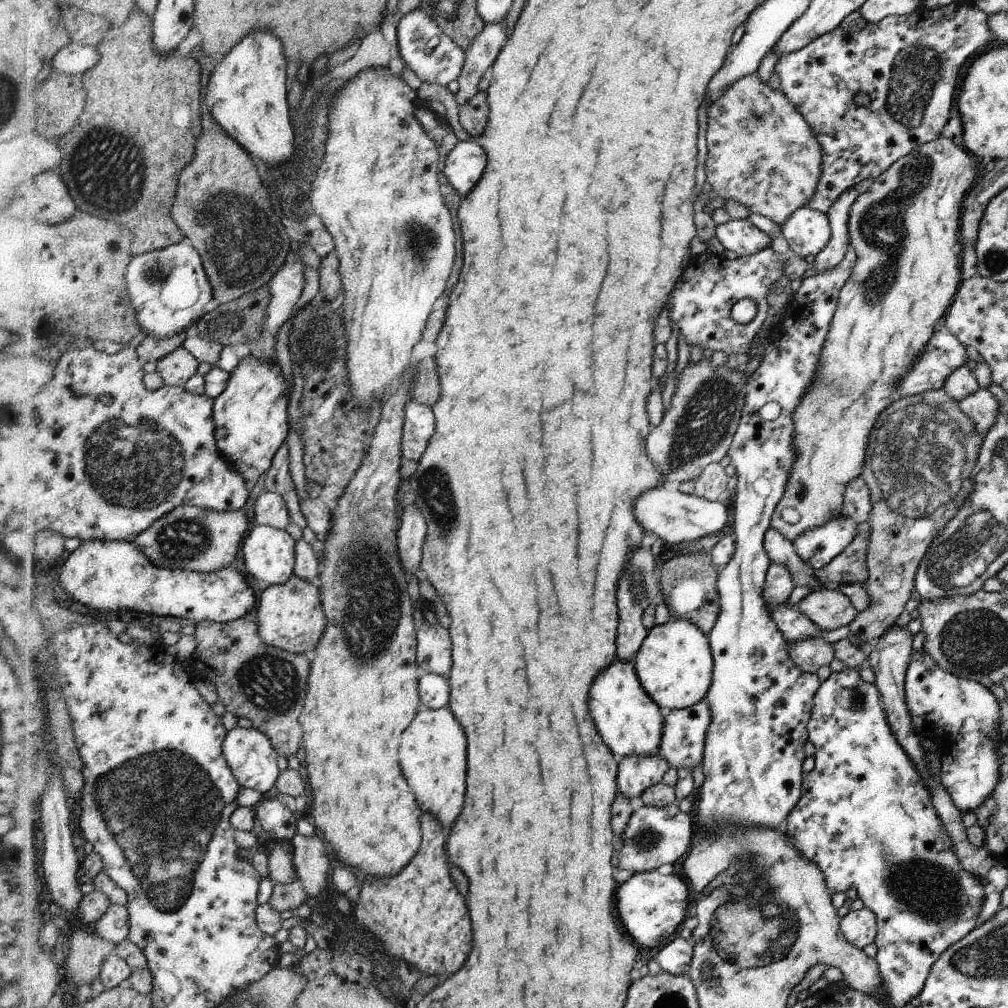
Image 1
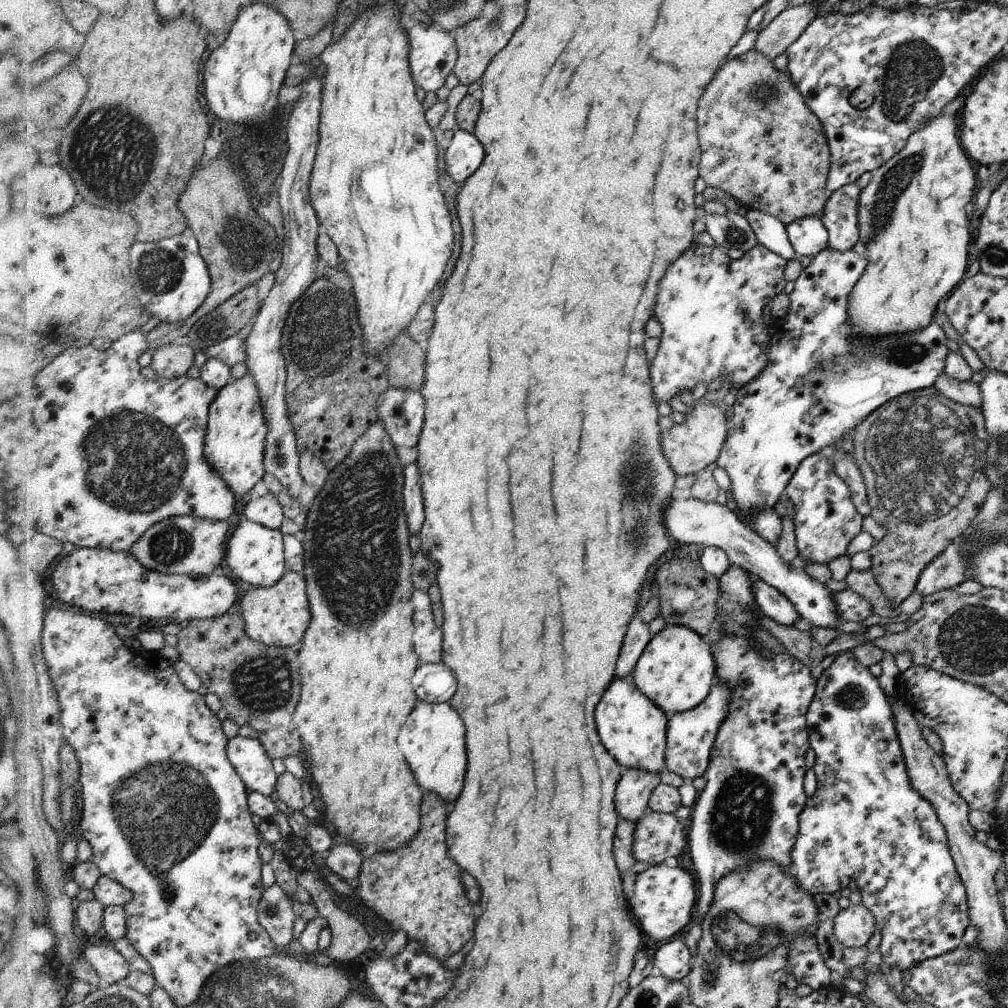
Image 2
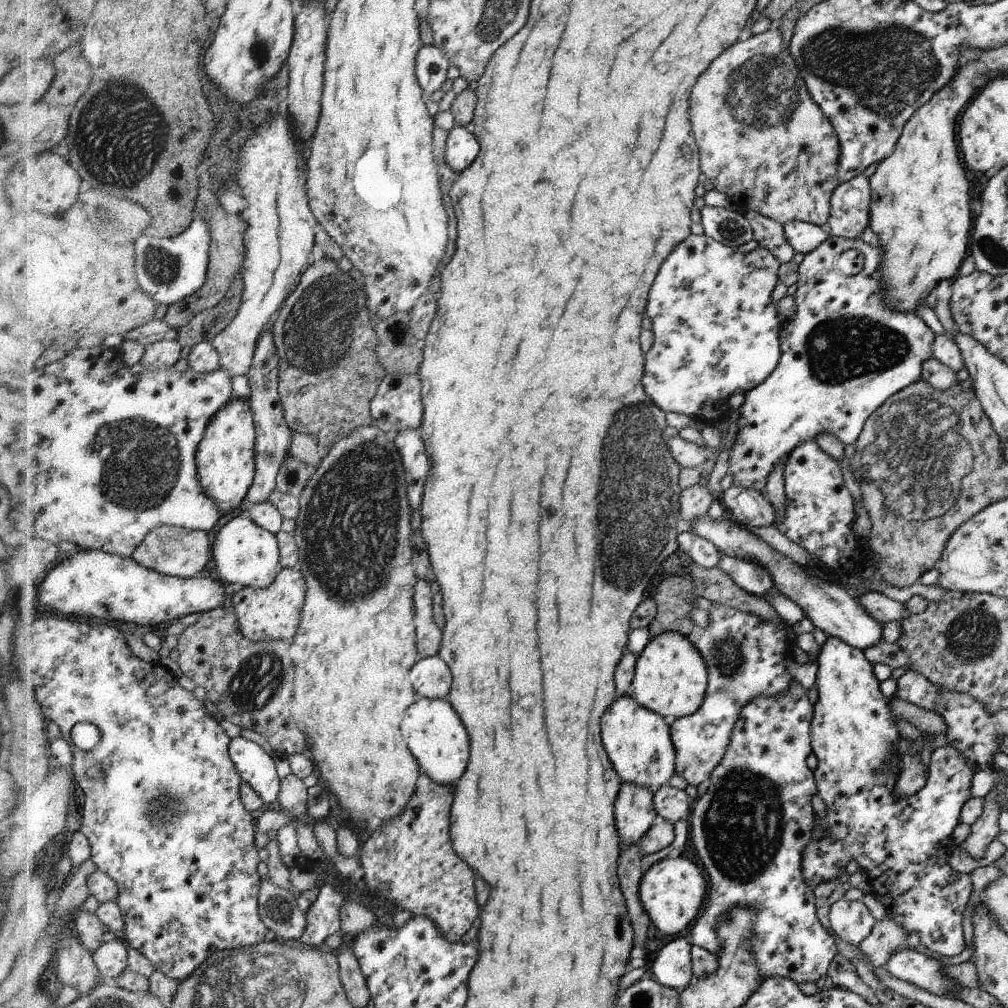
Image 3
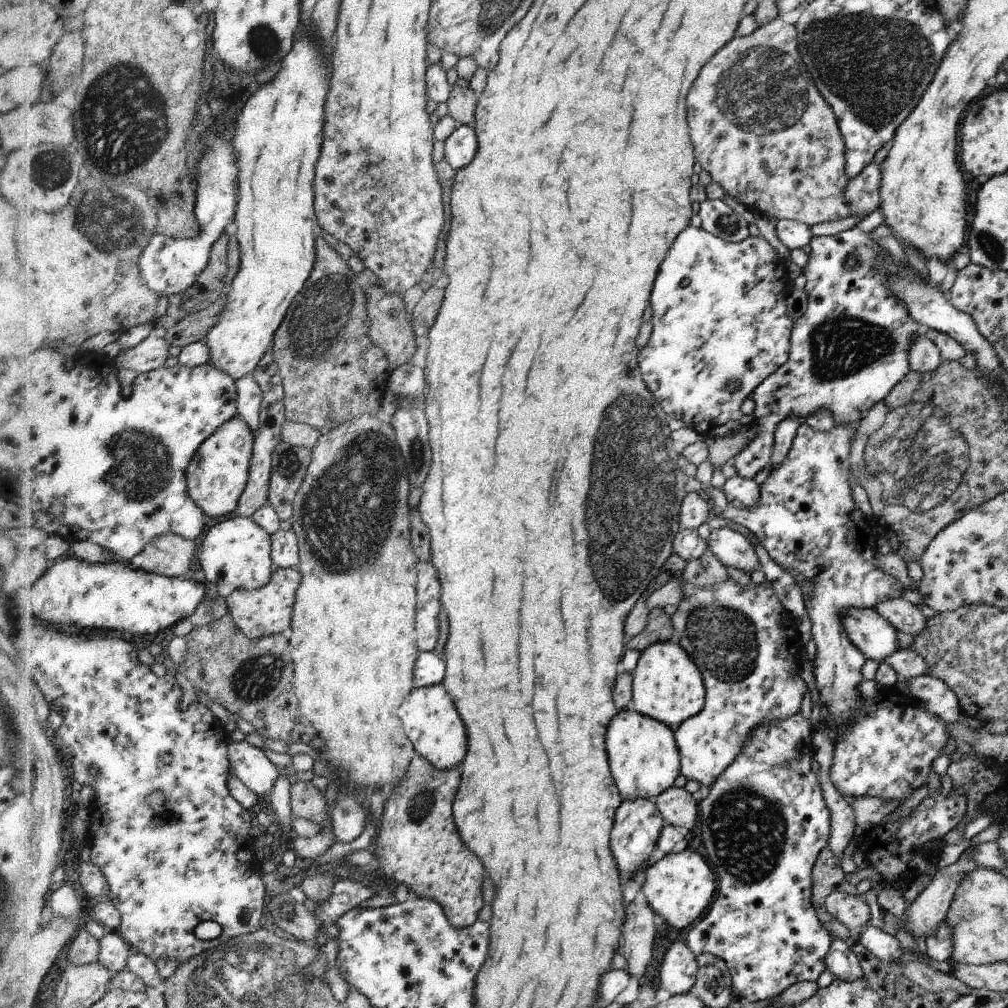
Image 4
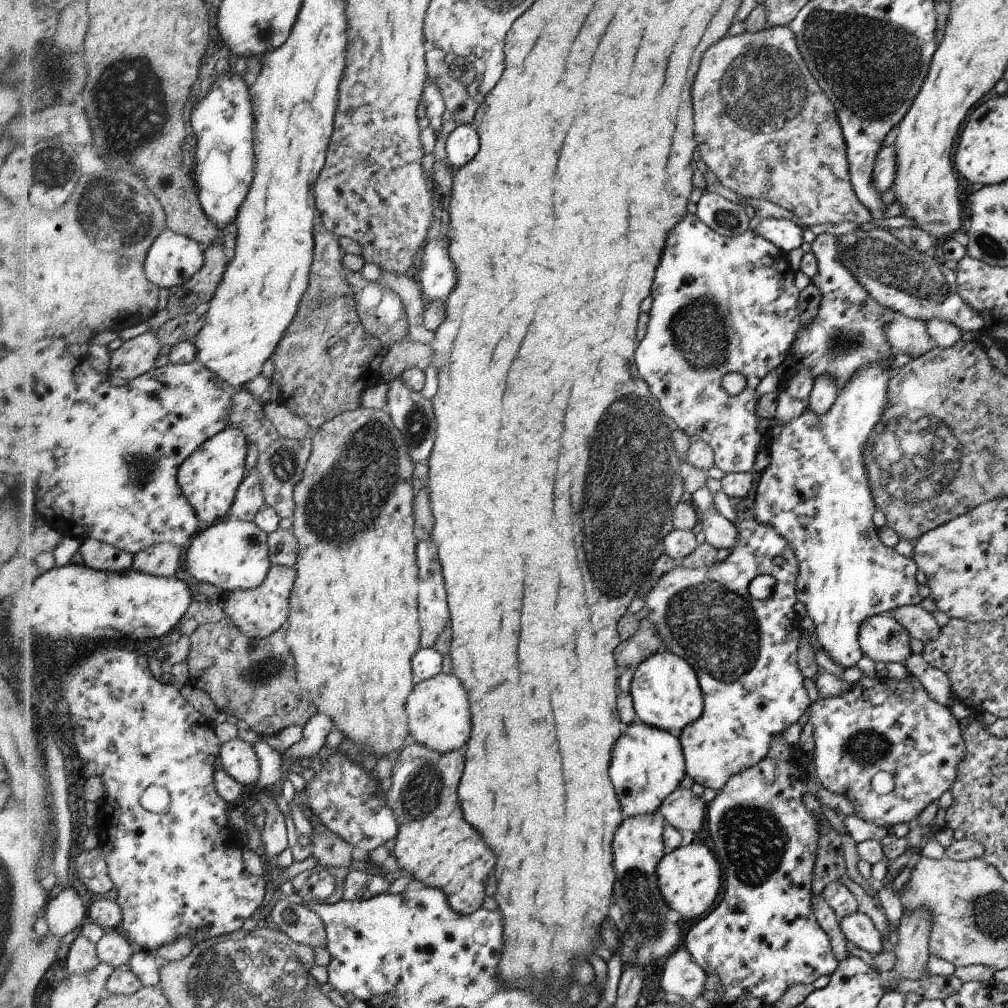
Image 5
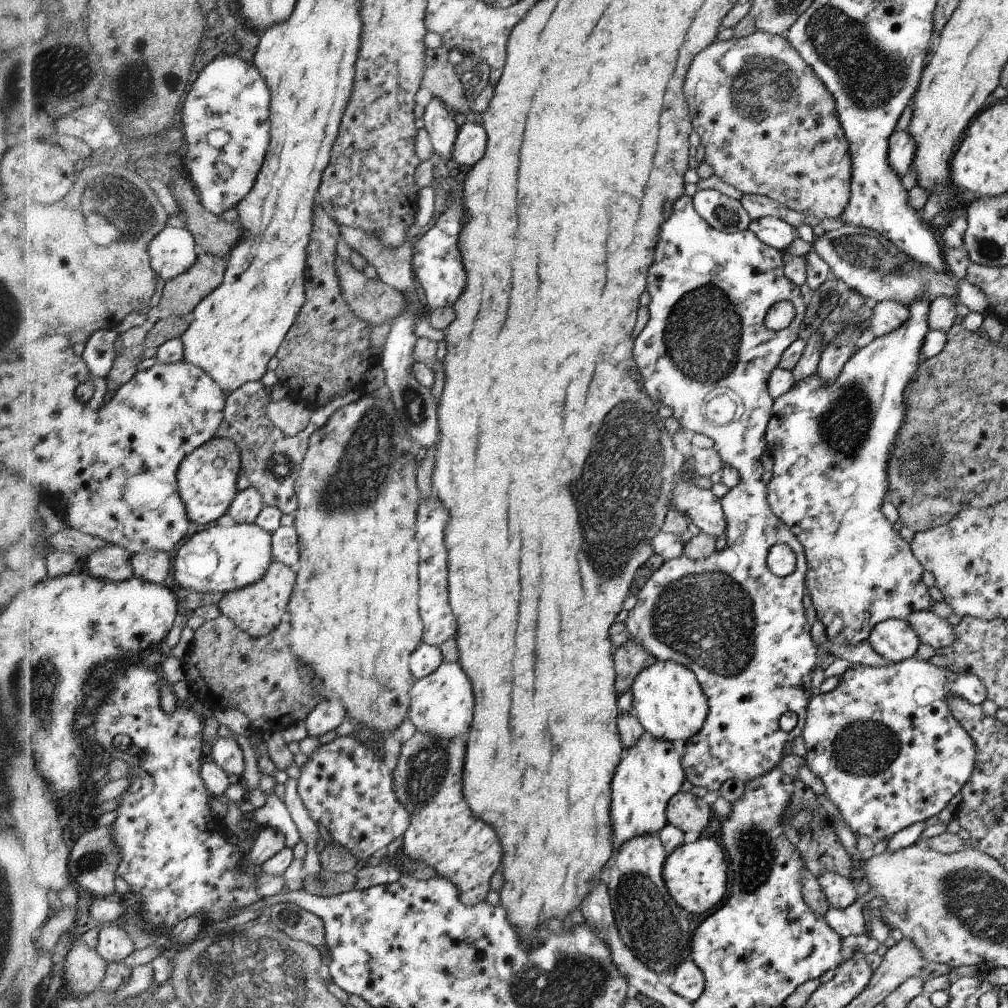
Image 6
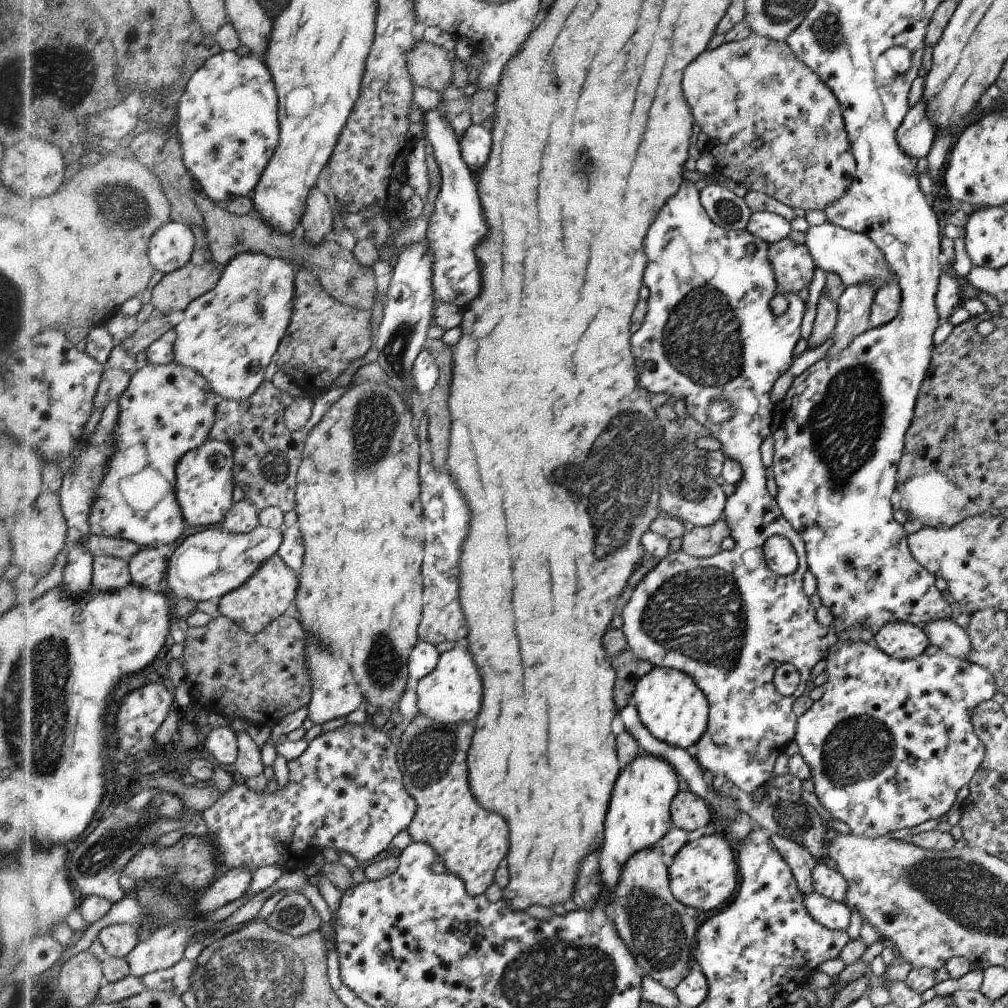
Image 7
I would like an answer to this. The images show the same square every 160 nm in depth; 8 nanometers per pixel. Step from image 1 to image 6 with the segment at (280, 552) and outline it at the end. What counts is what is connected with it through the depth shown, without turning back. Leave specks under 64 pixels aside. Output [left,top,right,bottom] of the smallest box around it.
[176,524,272,598]

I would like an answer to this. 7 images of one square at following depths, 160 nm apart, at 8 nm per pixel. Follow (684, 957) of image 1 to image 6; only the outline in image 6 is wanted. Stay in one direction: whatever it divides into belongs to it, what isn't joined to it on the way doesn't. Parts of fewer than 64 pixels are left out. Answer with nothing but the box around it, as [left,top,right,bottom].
[670,958,705,1003]

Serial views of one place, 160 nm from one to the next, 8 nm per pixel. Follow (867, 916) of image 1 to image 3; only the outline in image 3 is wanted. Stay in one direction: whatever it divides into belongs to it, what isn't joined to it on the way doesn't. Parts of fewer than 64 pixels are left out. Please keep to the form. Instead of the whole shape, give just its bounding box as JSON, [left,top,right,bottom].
[829,901,876,946]

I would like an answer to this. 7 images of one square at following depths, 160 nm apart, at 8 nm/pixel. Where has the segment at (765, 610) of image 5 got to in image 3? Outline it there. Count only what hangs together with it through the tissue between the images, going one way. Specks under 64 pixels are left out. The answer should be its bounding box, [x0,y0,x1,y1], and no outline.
[672,604,794,786]

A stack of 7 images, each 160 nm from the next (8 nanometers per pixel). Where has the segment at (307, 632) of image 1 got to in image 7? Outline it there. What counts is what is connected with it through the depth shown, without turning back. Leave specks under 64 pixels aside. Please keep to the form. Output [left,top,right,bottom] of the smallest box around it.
[219,553,298,635]

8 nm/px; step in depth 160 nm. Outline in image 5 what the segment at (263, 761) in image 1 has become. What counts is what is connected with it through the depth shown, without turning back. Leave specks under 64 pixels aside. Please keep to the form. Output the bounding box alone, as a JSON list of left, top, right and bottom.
[221,737,262,790]

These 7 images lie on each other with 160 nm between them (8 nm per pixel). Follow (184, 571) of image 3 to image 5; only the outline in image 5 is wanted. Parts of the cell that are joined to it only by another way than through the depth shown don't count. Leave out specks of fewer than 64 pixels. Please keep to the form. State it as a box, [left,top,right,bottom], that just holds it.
[135,543,184,577]

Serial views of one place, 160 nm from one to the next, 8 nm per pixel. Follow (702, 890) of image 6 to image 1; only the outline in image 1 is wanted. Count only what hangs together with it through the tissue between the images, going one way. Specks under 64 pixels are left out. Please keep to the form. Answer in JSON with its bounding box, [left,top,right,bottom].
[618,871,688,948]

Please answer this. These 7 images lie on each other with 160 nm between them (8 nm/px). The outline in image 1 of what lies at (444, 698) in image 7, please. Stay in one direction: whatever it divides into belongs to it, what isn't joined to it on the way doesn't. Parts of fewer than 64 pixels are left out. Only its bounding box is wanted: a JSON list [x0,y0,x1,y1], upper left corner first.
[398,708,466,828]

